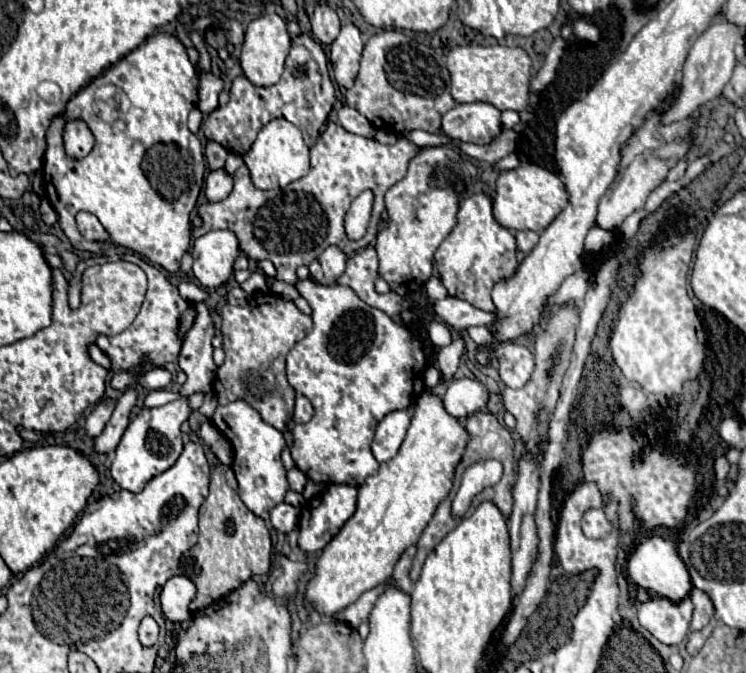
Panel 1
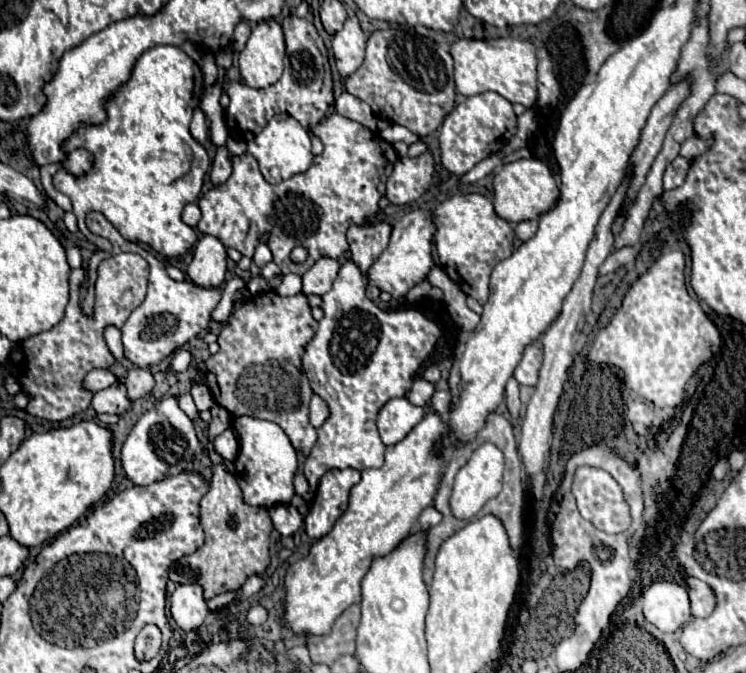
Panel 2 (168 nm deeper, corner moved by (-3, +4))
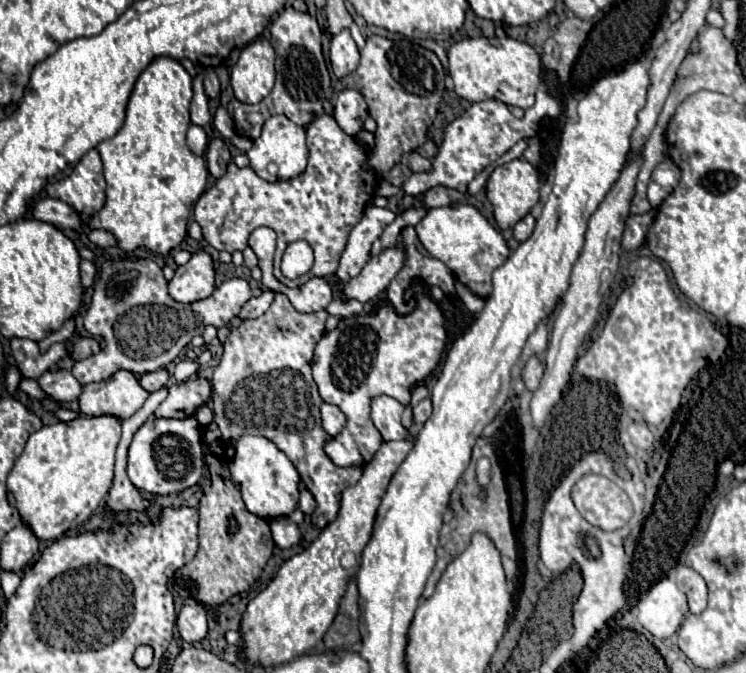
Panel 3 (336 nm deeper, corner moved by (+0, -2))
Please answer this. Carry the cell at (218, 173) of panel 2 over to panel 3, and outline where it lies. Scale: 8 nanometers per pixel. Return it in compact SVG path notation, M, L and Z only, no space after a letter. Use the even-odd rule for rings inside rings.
M212 138L206 150L206 164L208 164L210 174L214 178L220 178L226 172L226 166L230 164L230 160L232 160L232 154L230 154L228 144L222 138Z

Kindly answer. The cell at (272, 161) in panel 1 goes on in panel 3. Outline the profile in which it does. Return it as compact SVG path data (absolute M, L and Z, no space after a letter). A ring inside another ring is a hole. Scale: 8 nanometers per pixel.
M272 116L264 122L260 138L254 140L252 148L246 152L250 158L250 168L264 180L274 182L277 180L276 174L271 172L270 168L278 166L278 178L294 178L306 170L308 164L308 148L306 148L306 128L294 124L286 116ZM268 165L272 165L267 167Z

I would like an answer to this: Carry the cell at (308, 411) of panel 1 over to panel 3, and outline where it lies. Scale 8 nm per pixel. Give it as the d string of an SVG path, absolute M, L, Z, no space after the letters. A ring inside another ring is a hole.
M324 404L320 408L320 414L322 414L322 426L328 434L332 436L338 436L346 424L346 416L344 412L340 412L340 408L336 408L334 404Z

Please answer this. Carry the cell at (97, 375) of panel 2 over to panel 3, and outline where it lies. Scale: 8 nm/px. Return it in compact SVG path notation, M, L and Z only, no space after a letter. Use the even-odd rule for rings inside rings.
M52 368L52 370L44 372L38 378L38 384L42 386L44 392L48 392L50 396L54 396L62 404L78 400L80 392L82 392L80 382L72 376L70 370L64 370L64 368L58 368L58 370Z

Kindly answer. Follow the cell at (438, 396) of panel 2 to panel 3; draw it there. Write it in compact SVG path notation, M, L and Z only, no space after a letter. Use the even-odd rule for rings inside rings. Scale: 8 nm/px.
M426 398L422 400L418 406L412 408L414 414L414 424L424 424L424 420L428 420L428 416L432 414L432 402Z

